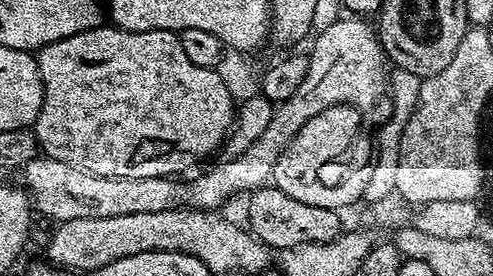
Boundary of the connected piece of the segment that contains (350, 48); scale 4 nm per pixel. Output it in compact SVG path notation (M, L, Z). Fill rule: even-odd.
M340 16L334 24L315 35L316 43L310 48L309 68L306 78L295 89L294 94L279 103L273 109L270 125L266 132L242 152L242 156L220 161L218 166L196 174L193 178L173 176L170 178L127 178L126 176L94 176L94 172L82 172L82 168L70 168L70 164L62 164L62 160L37 156L30 164L26 164L22 171L23 185L30 195L37 215L45 214L52 224L69 222L70 220L90 220L91 218L105 218L106 216L126 216L134 212L166 212L167 210L210 210L219 211L220 206L227 204L231 198L239 194L259 190L272 182L272 173L282 156L282 152L298 136L302 124L306 120L314 120L318 112L324 112L331 106L352 106L365 119L375 124L383 124L392 117L392 95L390 93L390 70L386 65L384 47L380 44L377 31L367 26L367 21L359 20L354 16Z

